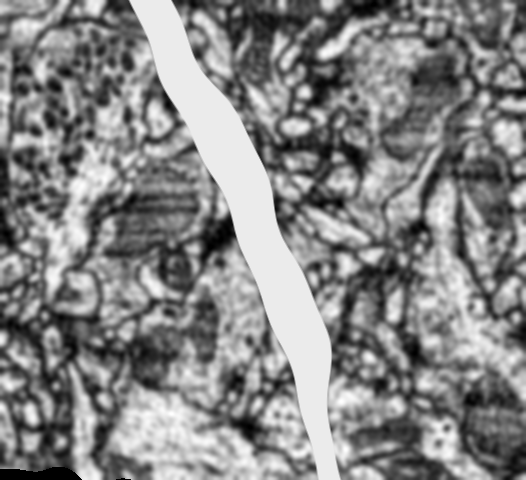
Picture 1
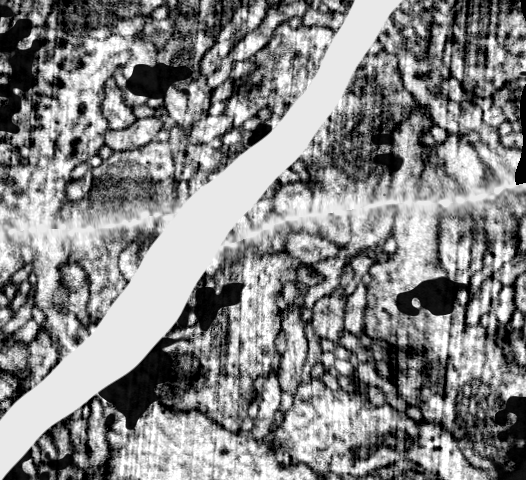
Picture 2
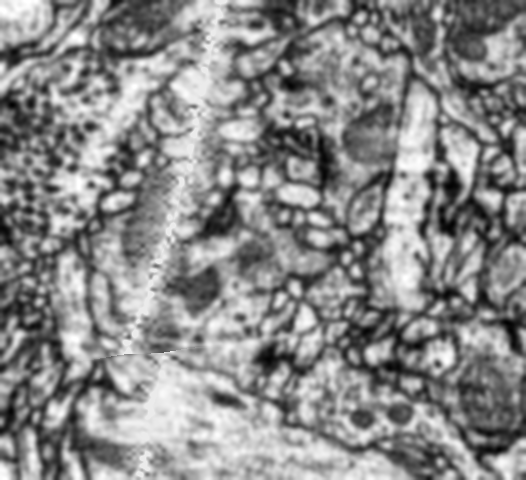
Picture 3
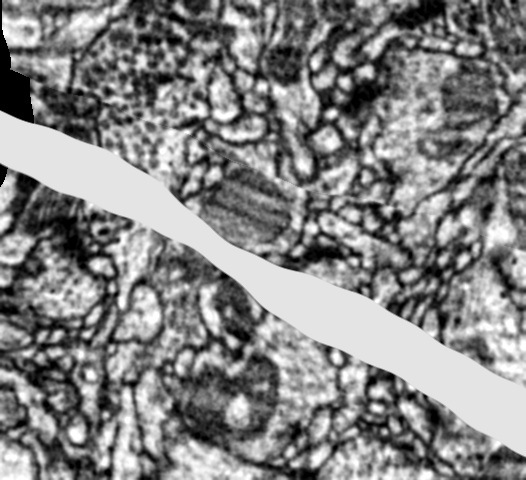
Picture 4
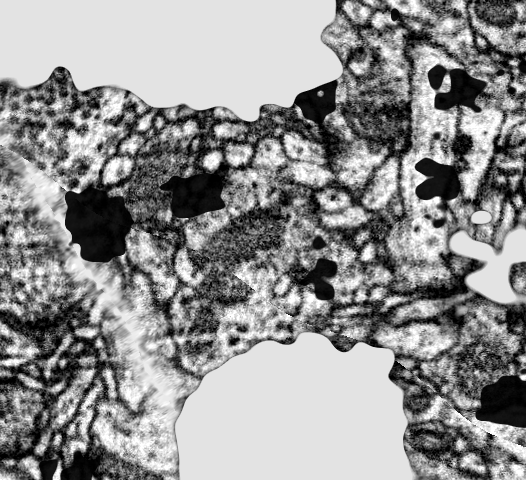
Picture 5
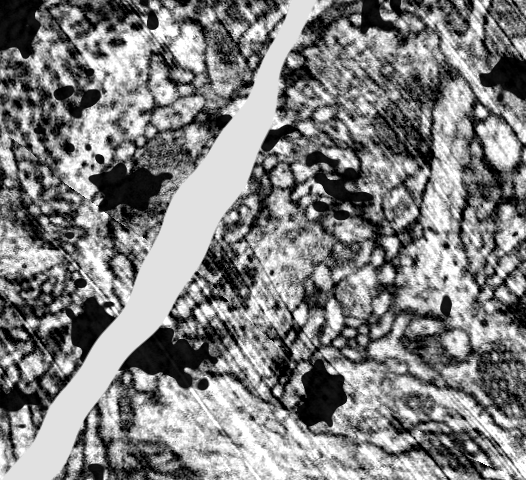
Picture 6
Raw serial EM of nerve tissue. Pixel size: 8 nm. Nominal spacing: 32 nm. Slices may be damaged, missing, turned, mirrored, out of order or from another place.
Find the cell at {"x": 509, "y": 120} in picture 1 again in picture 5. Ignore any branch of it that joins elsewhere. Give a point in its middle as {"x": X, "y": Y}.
{"x": 481, "y": 124}

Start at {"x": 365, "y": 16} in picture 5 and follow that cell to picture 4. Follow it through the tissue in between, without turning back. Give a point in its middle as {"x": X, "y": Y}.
{"x": 429, "y": 43}

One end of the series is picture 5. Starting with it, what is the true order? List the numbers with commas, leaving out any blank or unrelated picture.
5, 3, 6, 2, 1, 4

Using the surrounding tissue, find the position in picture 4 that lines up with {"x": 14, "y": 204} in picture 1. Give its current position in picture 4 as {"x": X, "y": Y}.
{"x": 87, "y": 220}

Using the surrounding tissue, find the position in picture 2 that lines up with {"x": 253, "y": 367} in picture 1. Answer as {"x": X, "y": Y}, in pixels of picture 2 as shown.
{"x": 270, "y": 378}

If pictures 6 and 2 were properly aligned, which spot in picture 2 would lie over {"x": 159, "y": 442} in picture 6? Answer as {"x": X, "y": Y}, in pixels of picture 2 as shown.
{"x": 133, "y": 476}

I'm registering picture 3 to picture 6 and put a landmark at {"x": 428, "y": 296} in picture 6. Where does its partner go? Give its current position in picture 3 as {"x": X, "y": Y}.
{"x": 390, "y": 299}

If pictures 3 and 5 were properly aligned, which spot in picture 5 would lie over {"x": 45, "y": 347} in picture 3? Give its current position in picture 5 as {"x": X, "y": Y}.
{"x": 98, "y": 375}

